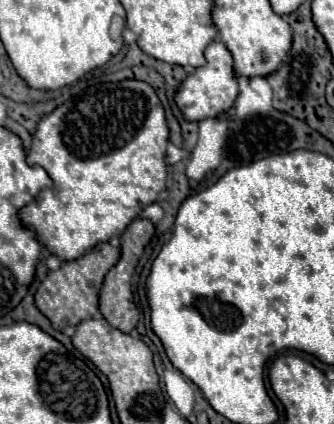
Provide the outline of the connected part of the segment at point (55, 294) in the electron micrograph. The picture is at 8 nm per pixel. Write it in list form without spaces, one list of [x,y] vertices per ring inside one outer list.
[[[104,242],[104,244],[98,244],[96,248],[92,248],[90,252],[86,252],[82,258],[68,260],[58,270],[48,272],[48,276],[40,284],[34,300],[36,300],[36,306],[40,308],[40,312],[46,318],[50,318],[50,322],[56,330],[70,332],[82,320],[94,318],[98,314],[98,294],[100,294],[104,276],[120,258],[120,250],[118,252],[116,250],[118,248],[112,248],[108,242]]]

